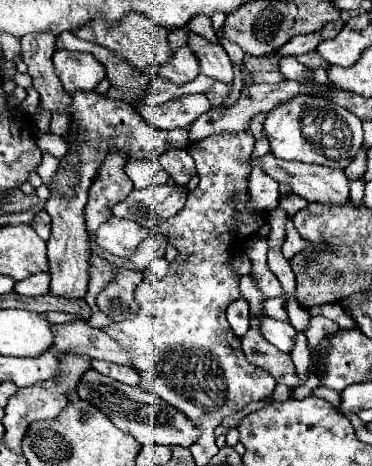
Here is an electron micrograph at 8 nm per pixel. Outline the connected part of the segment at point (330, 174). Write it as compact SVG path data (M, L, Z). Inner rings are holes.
M272 154L256 160L276 182L286 182L292 190L318 204L344 206L348 202L348 178L344 170L326 170L326 166L306 166L302 162L282 162Z

